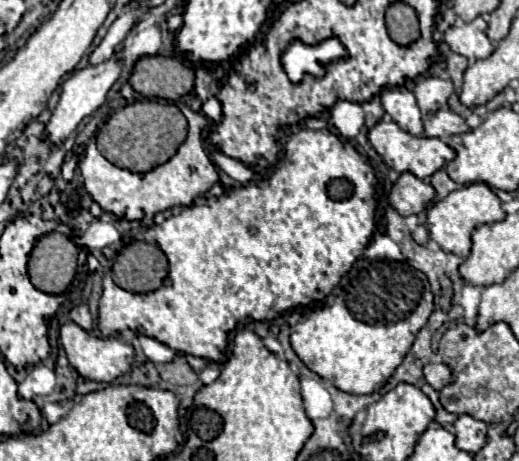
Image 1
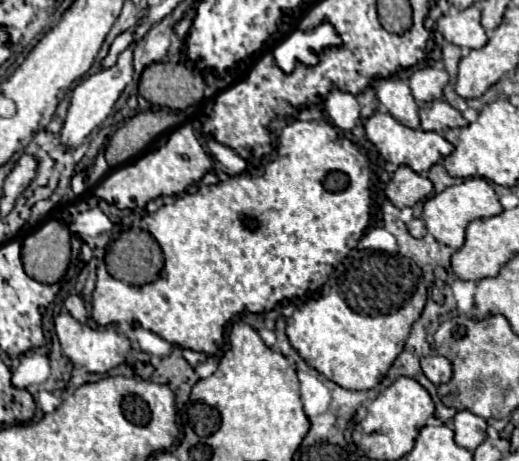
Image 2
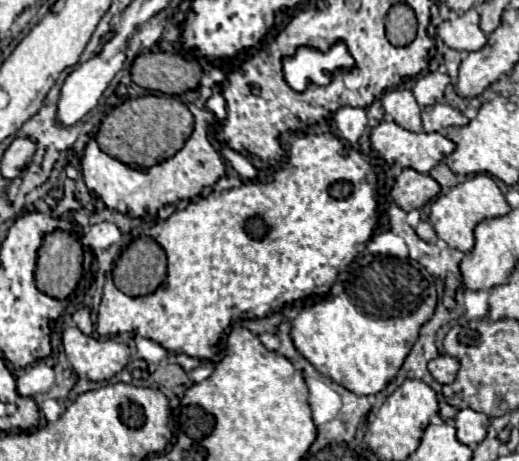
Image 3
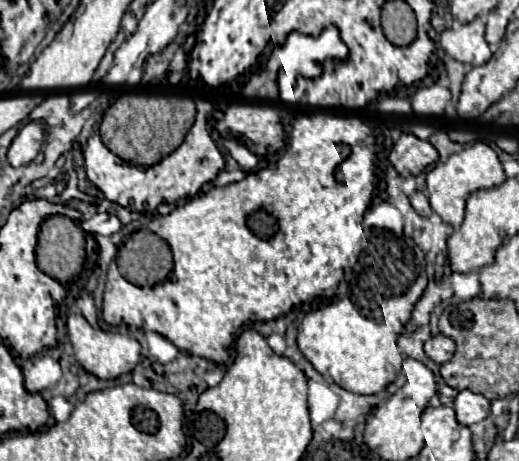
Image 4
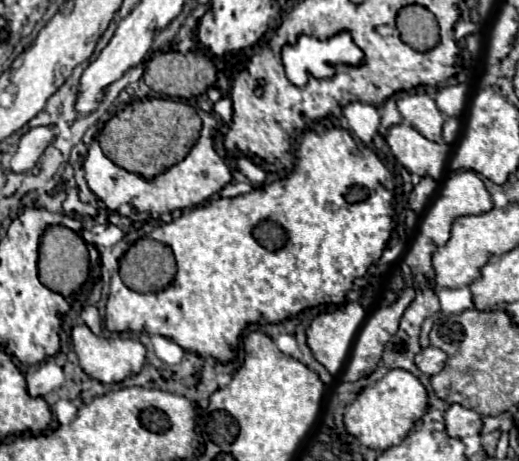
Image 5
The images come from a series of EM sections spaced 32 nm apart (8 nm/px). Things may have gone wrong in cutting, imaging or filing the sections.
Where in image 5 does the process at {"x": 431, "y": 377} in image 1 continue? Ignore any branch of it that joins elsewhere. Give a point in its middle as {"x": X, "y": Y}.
{"x": 431, "y": 360}

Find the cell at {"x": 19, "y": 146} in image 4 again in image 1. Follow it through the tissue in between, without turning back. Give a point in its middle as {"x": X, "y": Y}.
{"x": 2, "y": 178}

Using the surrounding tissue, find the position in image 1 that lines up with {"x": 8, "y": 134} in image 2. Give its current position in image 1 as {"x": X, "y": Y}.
{"x": 0, "y": 123}

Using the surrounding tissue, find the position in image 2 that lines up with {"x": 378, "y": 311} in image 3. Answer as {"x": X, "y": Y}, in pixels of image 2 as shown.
{"x": 368, "y": 307}

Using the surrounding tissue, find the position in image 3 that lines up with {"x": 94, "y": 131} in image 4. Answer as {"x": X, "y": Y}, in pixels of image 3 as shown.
{"x": 90, "y": 138}

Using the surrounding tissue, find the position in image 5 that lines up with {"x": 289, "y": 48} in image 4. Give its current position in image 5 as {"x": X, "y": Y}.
{"x": 300, "y": 50}

